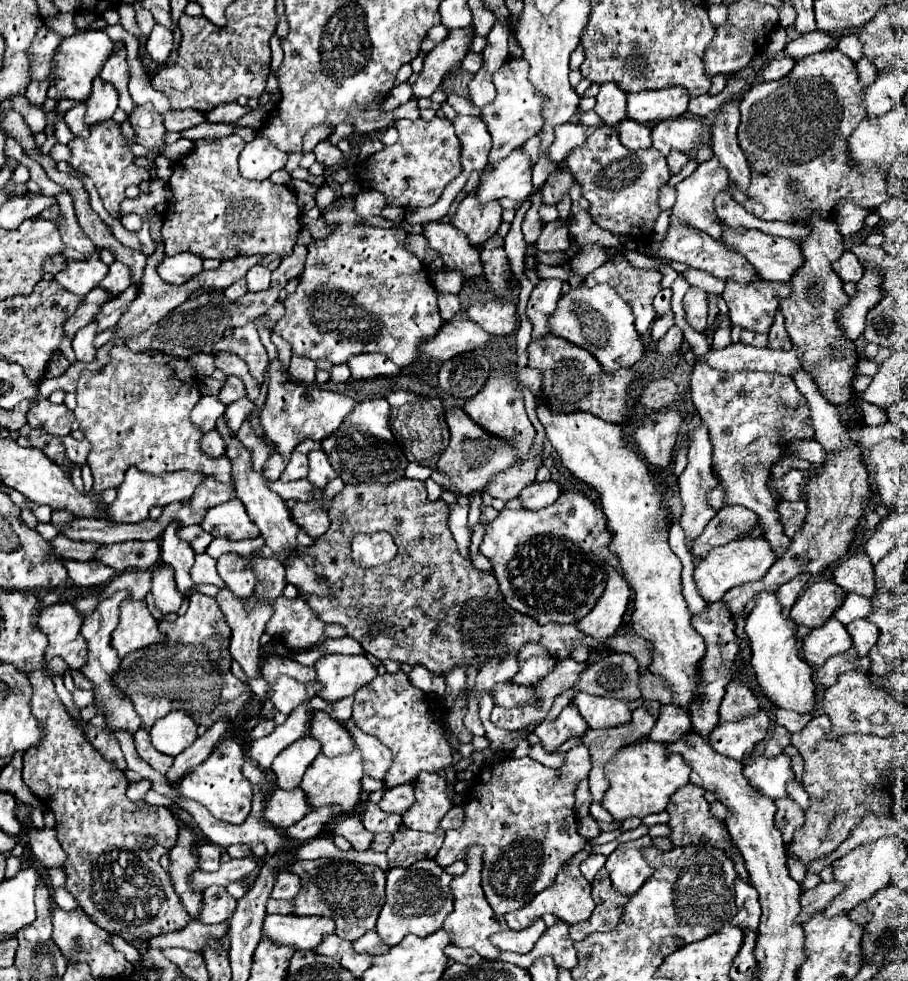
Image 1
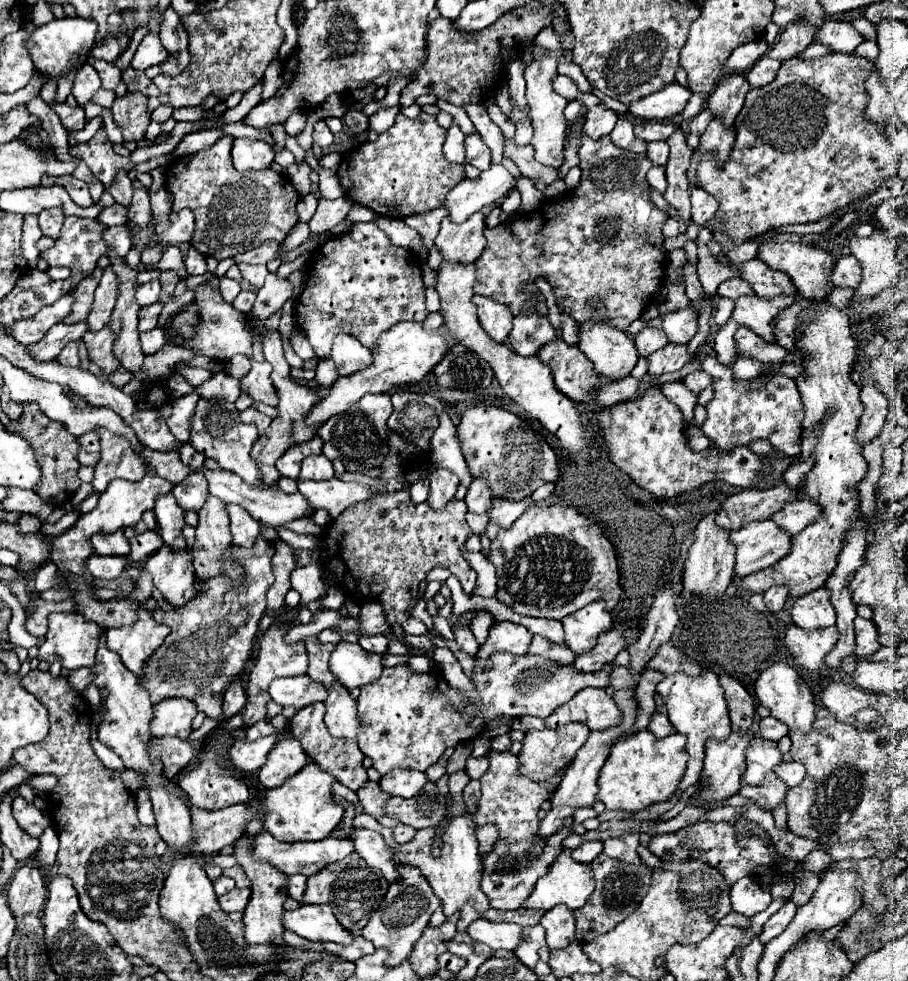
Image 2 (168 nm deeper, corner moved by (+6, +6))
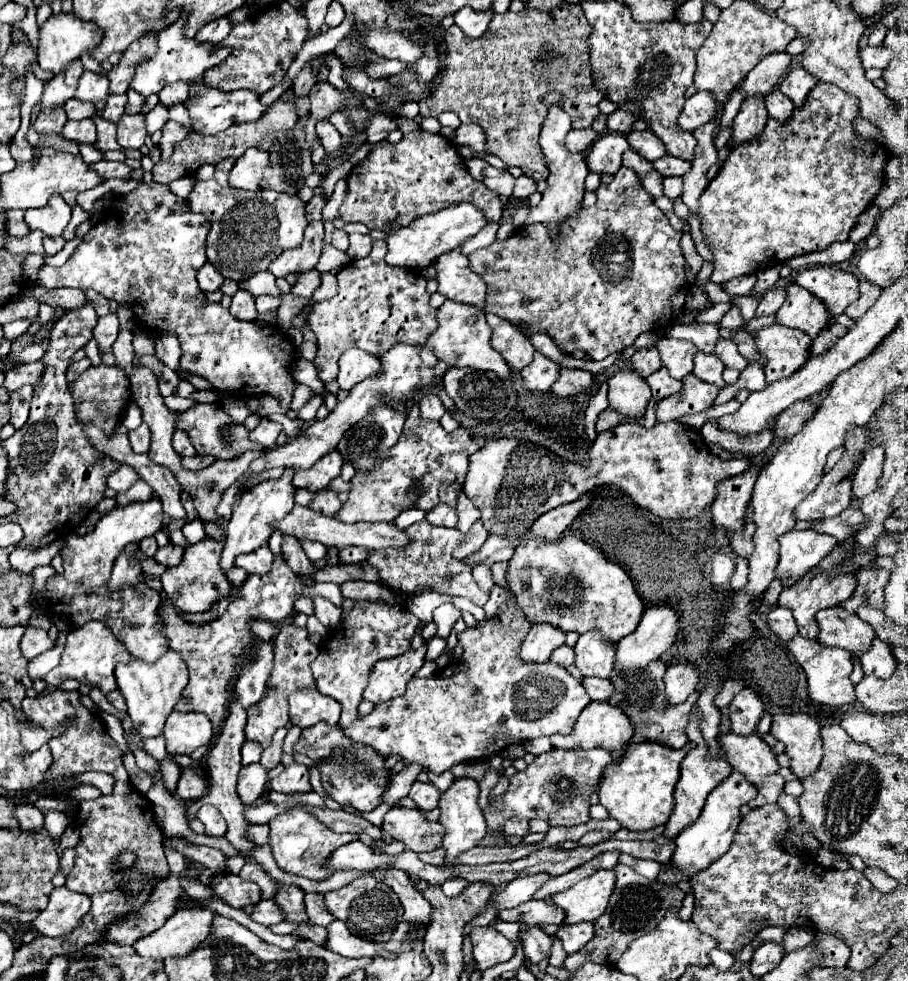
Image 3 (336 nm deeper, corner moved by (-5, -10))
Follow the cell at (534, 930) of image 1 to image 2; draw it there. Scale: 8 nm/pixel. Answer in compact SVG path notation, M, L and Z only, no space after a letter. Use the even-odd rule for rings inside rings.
M478 918L468 926L468 936L492 950L512 950L522 942L522 926L510 922L492 922Z

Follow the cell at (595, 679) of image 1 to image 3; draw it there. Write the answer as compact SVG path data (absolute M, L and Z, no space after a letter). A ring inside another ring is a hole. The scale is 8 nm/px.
M515 600L501 604L495 622L487 622L483 628L465 628L459 634L459 642L463 644L463 662L459 666L451 664L431 678L411 678L403 696L377 704L369 716L353 722L345 734L353 742L371 746L383 758L399 756L405 766L421 764L421 768L431 774L441 774L459 762L489 758L491 752L497 754L499 750L505 750L507 744L551 734L569 734L581 710L591 702L589 694L565 668L551 662L527 664L519 658L519 646L529 628L531 622L523 616L523 610Z

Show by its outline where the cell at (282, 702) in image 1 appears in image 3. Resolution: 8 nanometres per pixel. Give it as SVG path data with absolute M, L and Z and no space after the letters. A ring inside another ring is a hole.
M315 688L293 692L289 696L289 718L293 726L299 728L311 728L317 722L337 724L341 716L341 704L337 704L333 698L323 696Z

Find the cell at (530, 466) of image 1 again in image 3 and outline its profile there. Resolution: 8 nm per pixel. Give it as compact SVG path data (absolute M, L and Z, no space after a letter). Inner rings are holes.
M477 520L473 526L471 526L471 530L467 532L467 538L465 538L465 544L461 544L461 548L457 548L455 550L455 556L459 558L465 558L465 556L471 556L473 552L477 552L481 546L483 546L483 542L487 540L487 536L489 536L489 532L485 530L485 526L483 526L483 522L481 520Z

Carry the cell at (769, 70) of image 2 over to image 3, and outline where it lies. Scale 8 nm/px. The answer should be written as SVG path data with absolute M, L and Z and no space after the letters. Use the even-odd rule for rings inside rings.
M775 88L773 92L769 92L765 96L765 106L767 106L769 116L775 120L785 120L791 114L791 110L795 108L793 102L789 98L785 98L779 88Z

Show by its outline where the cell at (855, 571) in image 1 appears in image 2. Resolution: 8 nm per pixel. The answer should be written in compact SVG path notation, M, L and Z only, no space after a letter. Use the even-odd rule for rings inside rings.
M868 564L860 566L850 582L850 590L852 590L852 598L854 604L866 604L866 606L874 606L876 598L874 598L874 574L870 570Z

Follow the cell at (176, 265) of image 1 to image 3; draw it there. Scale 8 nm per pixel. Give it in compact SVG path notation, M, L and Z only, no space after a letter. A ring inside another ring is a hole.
M207 262L207 264L199 270L199 274L197 274L197 282L199 282L199 288L201 288L203 292L213 292L213 290L219 290L219 286L221 286L221 282L223 282L223 276Z

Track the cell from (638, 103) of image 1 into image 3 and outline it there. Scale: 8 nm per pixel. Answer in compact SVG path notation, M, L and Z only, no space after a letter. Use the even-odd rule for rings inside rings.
M697 92L697 94L693 94L691 98L685 100L685 106L681 110L681 116L679 116L677 124L683 130L693 132L701 124L709 122L713 118L715 110L717 110L717 104L715 104L713 96L709 92Z

